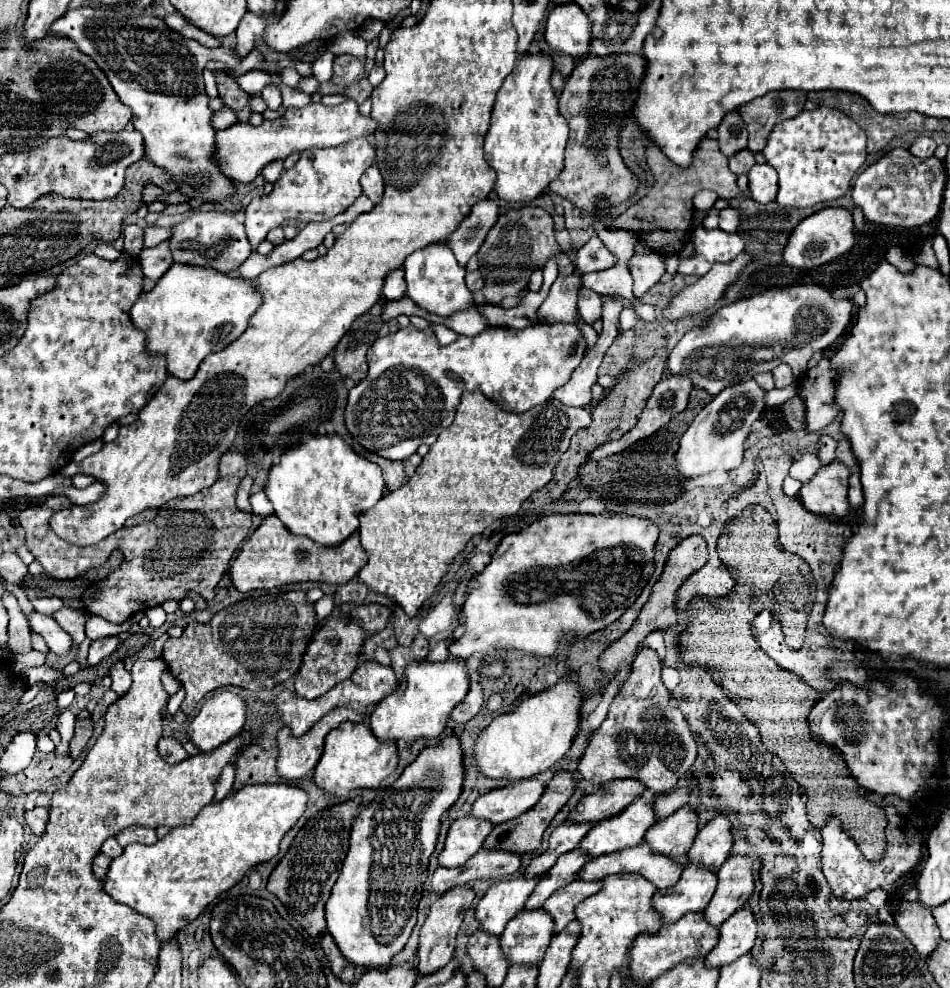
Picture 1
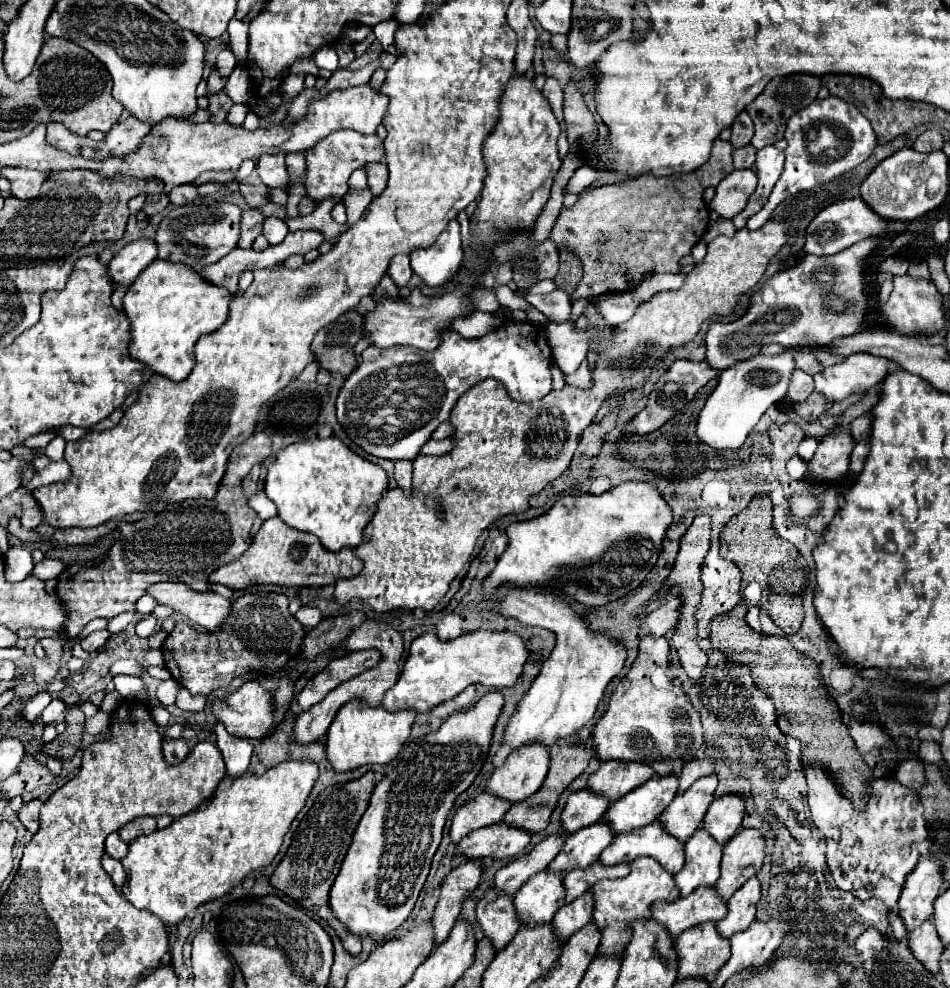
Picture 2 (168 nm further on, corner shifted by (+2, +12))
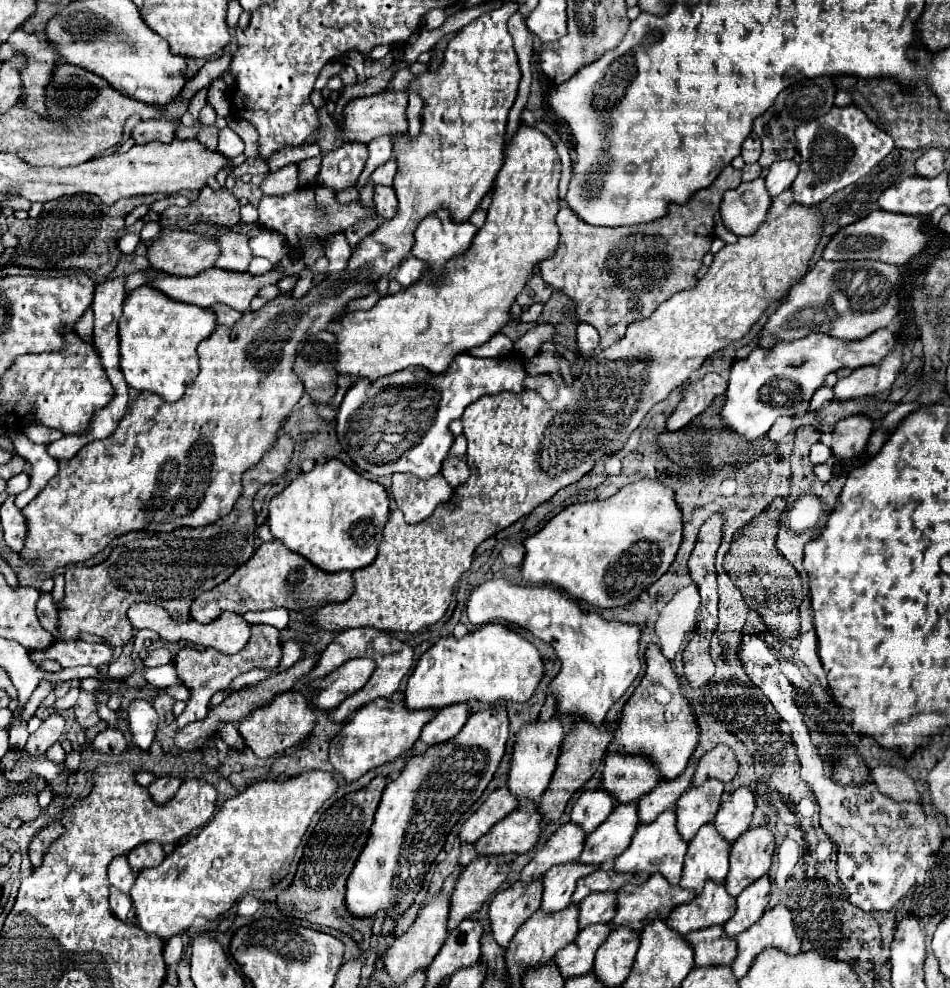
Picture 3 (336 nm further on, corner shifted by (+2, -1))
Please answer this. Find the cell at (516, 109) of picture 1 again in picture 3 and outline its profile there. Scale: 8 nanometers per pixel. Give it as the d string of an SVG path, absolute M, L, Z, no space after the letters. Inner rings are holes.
M520 124L520 128L514 132L512 140L506 144L506 150L504 150L504 166L500 168L498 172L498 178L494 182L494 192L492 192L492 204L488 208L488 216L486 216L486 224L476 232L474 240L472 240L472 246L470 246L470 254L462 260L462 262L454 262L454 266L450 266L450 270L446 270L446 278L442 278L442 282L438 282L438 286L434 286L434 282L426 282L426 278L420 278L420 282L412 284L410 288L390 296L382 296L374 308L366 310L366 312L348 312L340 318L340 332L336 332L338 336L338 362L336 362L336 370L340 374L350 374L350 376L360 376L360 378L370 378L370 380L376 380L380 376L386 376L386 374L392 374L392 372L398 372L398 370L404 370L404 368L410 368L410 366L426 366L426 370L434 372L434 374L440 374L444 372L450 362L454 360L454 356L458 356L460 352L468 352L470 348L474 346L480 346L484 342L490 340L490 336L494 336L508 320L510 320L510 306L512 302L516 300L516 296L522 292L524 284L528 282L528 274L532 272L534 264L548 258L550 254L554 254L554 246L558 246L558 226L554 222L556 214L558 214L558 208L560 208L560 202L558 202L558 180L560 180L560 172L562 172L562 164L560 164L560 158L558 158L558 152L552 144L552 140L540 132L538 128L534 126L526 126L526 124Z

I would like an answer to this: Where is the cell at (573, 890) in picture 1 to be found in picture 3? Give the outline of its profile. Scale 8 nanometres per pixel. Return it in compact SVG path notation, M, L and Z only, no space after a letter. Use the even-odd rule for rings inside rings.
M598 868L590 876L584 876L584 878L578 880L578 886L576 886L576 892L572 894L572 900L578 904L580 900L584 900L592 892L606 892L606 890L616 892L626 882L628 882L628 876L618 874L614 870L602 870L602 868Z

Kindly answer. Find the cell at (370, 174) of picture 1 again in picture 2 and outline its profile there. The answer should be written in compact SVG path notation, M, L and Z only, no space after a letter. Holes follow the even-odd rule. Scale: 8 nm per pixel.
M370 163L368 165L368 187L372 189L374 197L378 197L388 185L388 167L384 163Z

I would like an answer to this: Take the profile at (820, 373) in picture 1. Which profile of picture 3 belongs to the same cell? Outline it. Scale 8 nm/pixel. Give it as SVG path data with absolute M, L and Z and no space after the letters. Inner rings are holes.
M898 344L878 366L862 366L852 370L850 376L840 378L832 388L836 400L852 400L862 396L882 394L892 388L902 366L902 346Z

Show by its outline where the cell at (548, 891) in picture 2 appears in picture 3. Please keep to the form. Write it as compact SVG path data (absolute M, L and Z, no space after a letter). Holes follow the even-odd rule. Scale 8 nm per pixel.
M570 862L566 866L556 866L554 870L548 870L542 876L544 890L542 890L540 910L546 914L554 914L568 908L578 878L592 874L596 868L598 866L582 866L578 862Z

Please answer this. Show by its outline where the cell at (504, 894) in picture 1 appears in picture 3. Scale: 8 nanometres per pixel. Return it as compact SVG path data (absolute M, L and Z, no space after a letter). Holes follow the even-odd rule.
M572 822L560 826L536 852L536 856L522 868L518 880L522 884L530 884L542 878L542 874L548 872L552 866L574 862L582 852L584 838L586 834L582 834L582 830L578 830L578 826L574 826Z

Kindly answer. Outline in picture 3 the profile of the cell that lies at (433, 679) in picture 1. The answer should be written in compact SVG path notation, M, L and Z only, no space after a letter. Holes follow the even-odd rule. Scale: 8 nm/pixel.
M494 622L466 634L464 638L440 638L432 648L428 648L406 684L404 704L408 710L442 710L452 704L478 700L478 702L526 702L540 678L544 674L542 658L538 650L524 640L520 634L508 630L506 626Z

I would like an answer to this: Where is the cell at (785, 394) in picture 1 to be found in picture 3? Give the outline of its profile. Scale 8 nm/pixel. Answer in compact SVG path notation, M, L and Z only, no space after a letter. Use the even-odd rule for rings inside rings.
M822 386L820 390L816 390L816 394L810 398L810 412L816 412L824 402L832 400L832 388Z

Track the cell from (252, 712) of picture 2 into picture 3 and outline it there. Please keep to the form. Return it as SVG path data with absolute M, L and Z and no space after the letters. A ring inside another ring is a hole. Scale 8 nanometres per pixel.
M288 690L284 694L274 696L268 704L262 704L252 714L248 714L238 724L238 732L244 738L246 746L250 746L258 758L270 758L288 748L300 746L304 742L304 738L312 732L314 722L316 722L316 718L312 714L310 704L302 696L302 692Z

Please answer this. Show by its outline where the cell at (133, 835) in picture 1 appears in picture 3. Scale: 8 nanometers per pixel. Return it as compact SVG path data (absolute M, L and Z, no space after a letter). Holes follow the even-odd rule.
M146 842L128 852L128 864L134 874L138 874L138 870L142 870L142 868L158 866L162 862L162 858L164 858L164 850L158 842Z

